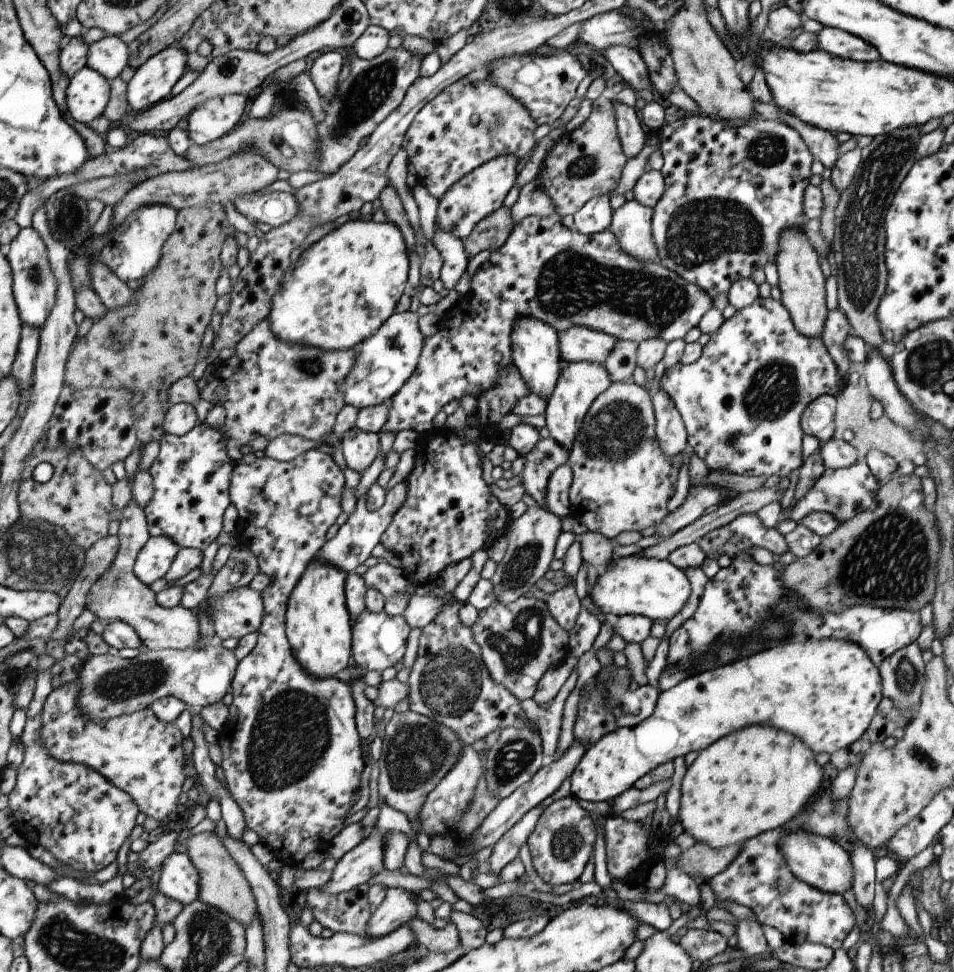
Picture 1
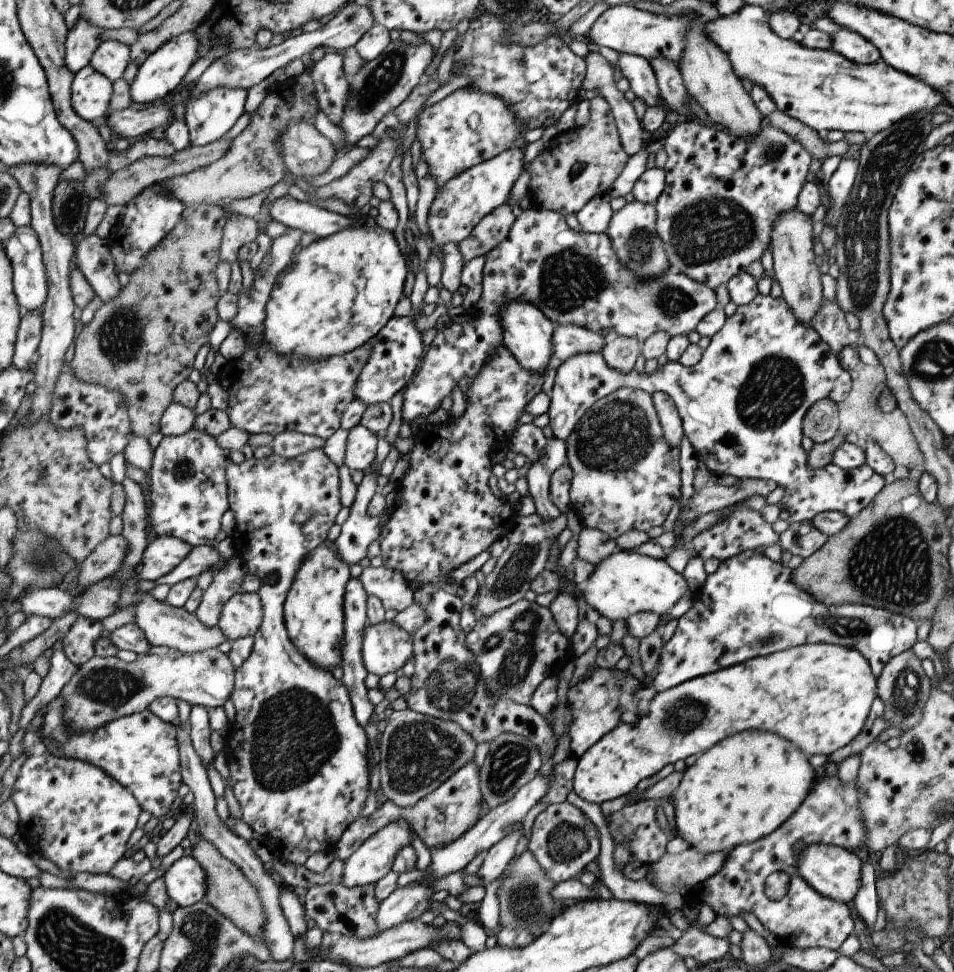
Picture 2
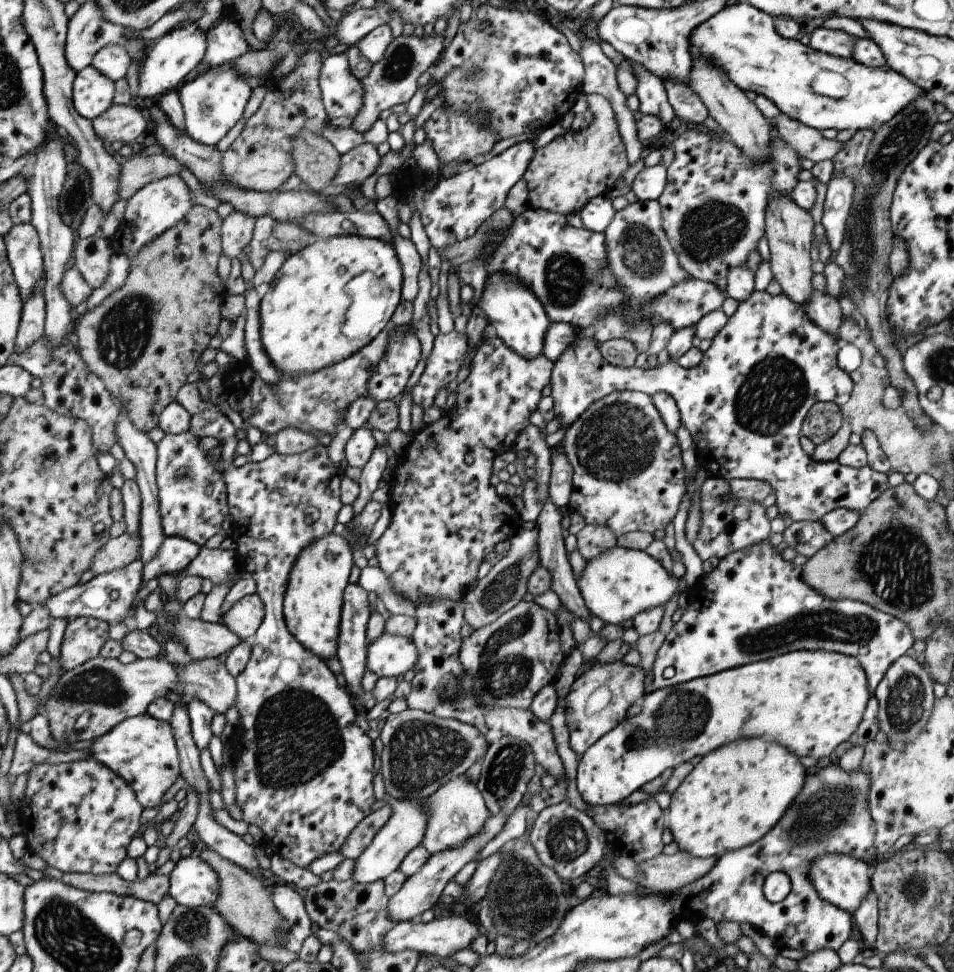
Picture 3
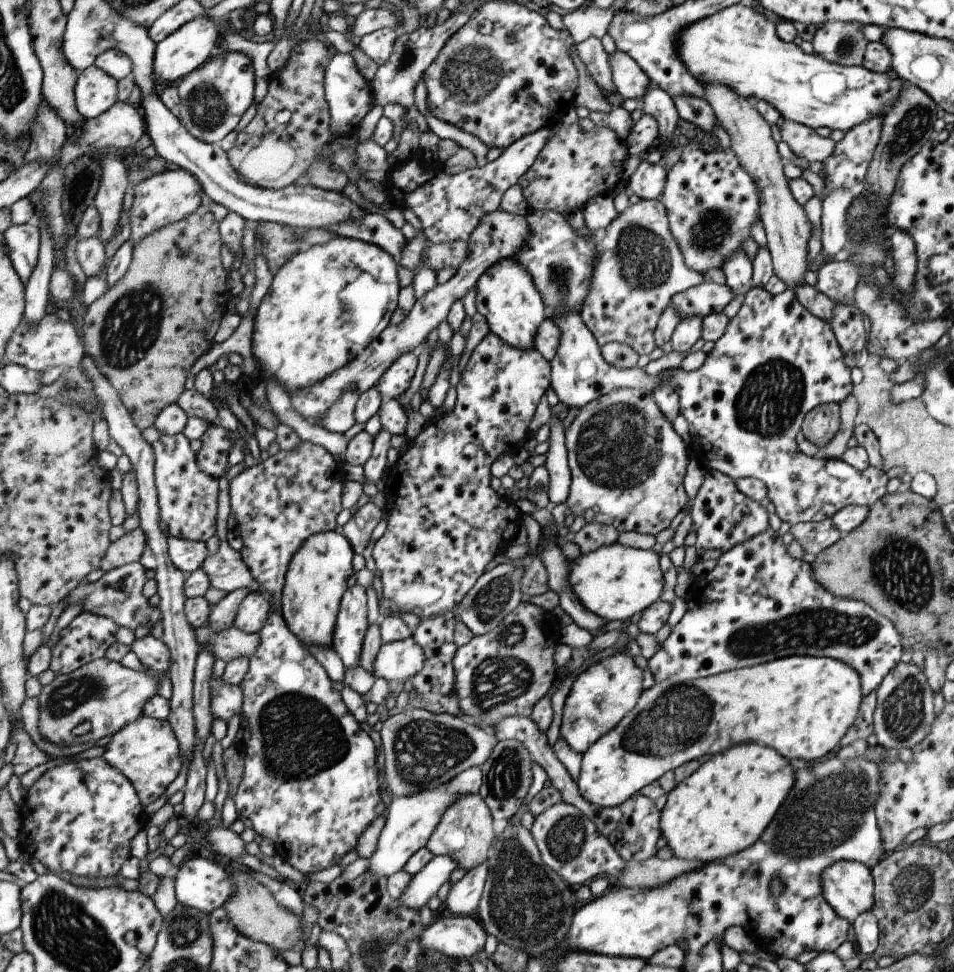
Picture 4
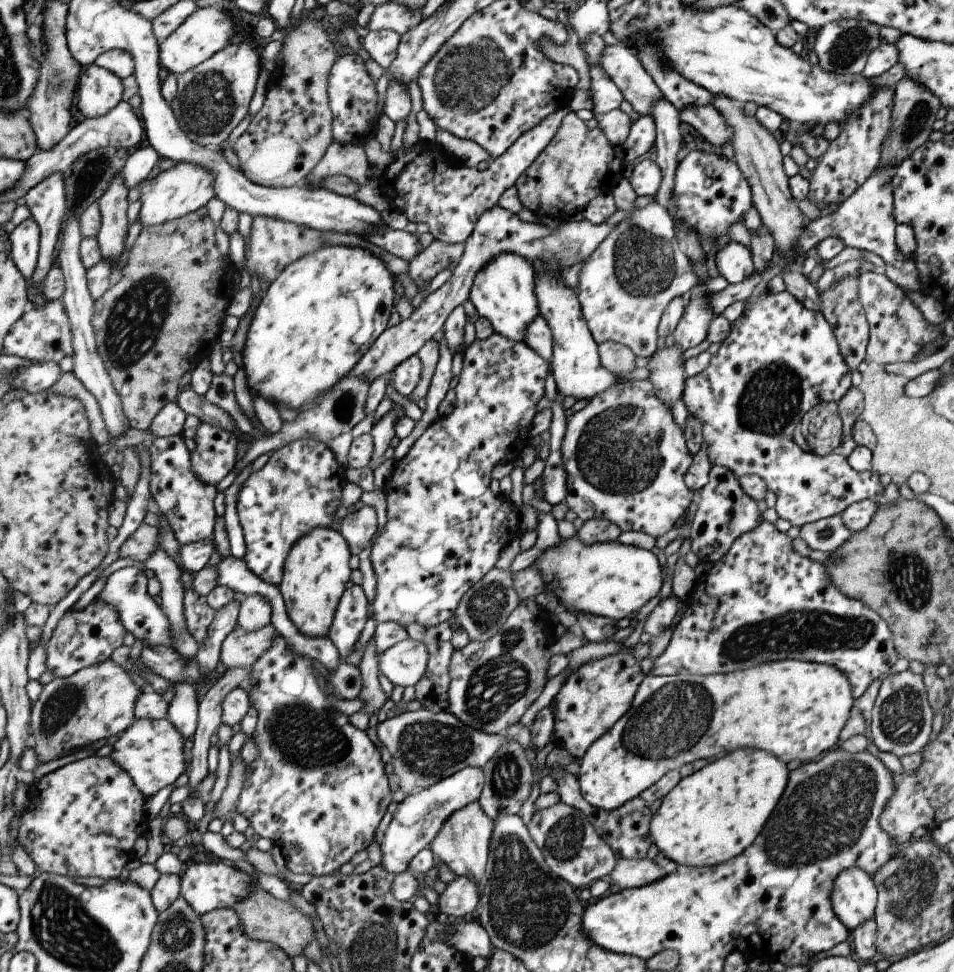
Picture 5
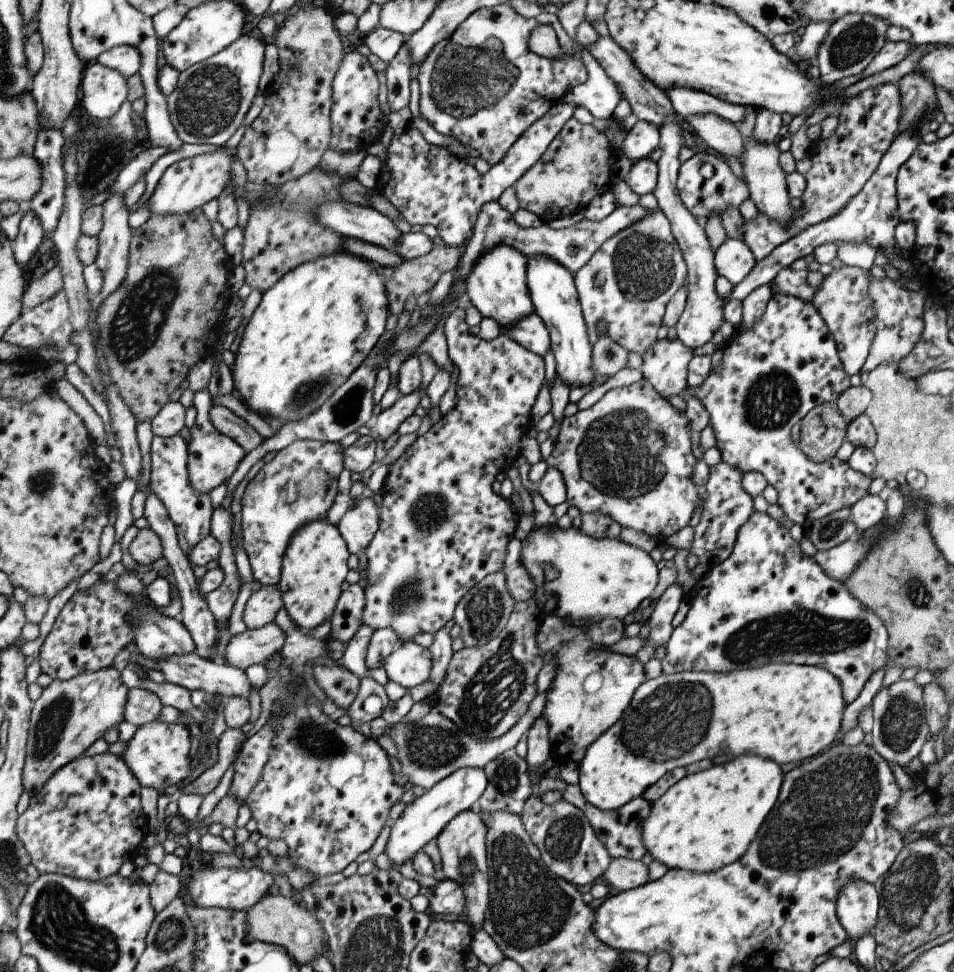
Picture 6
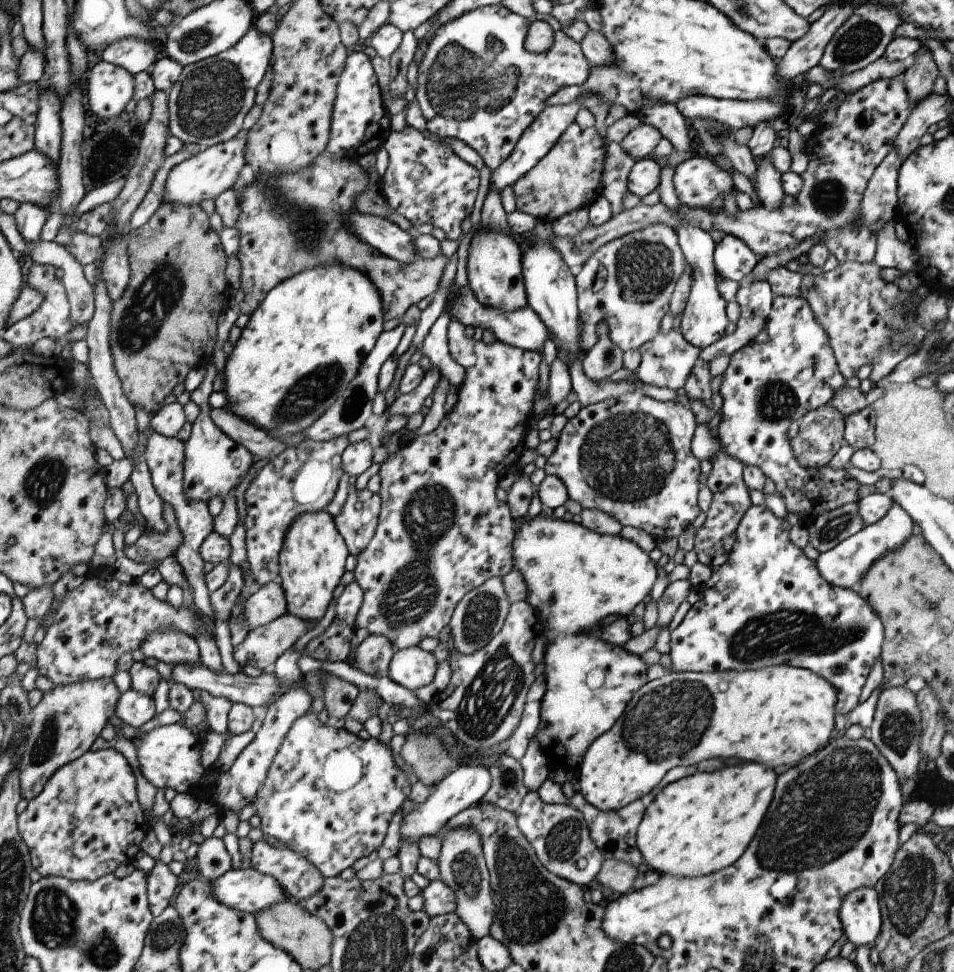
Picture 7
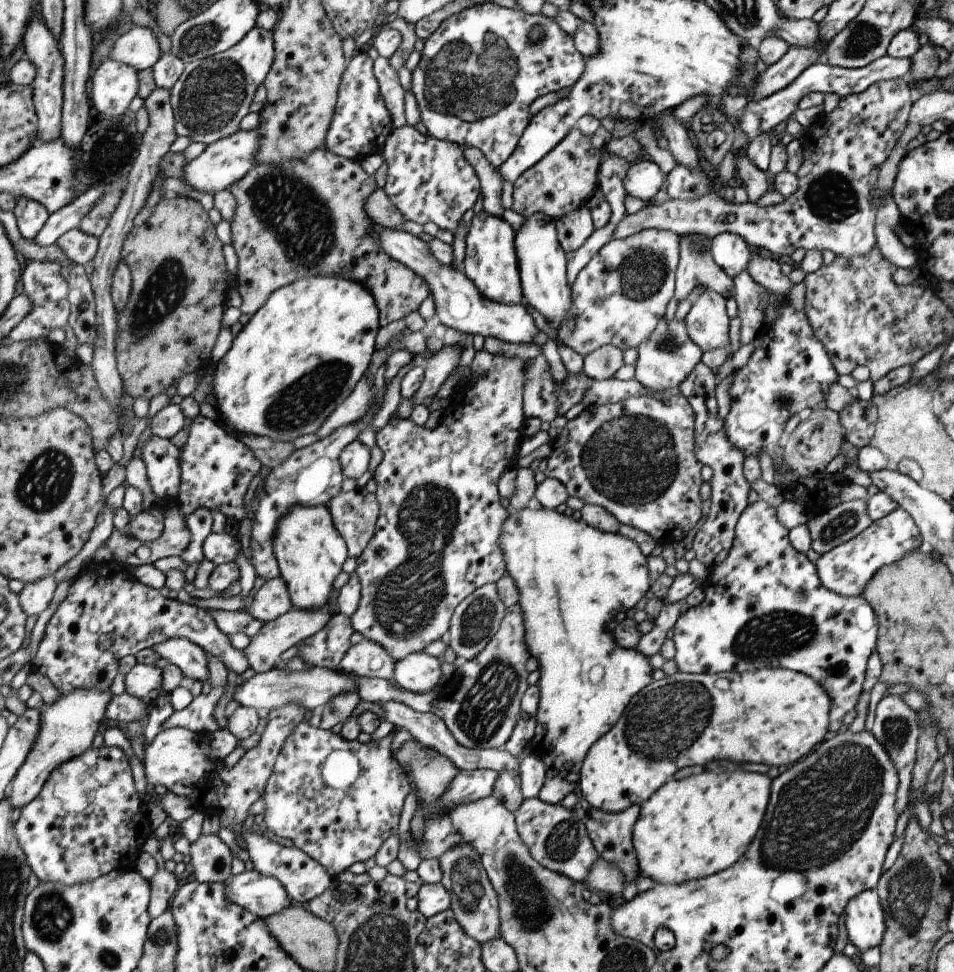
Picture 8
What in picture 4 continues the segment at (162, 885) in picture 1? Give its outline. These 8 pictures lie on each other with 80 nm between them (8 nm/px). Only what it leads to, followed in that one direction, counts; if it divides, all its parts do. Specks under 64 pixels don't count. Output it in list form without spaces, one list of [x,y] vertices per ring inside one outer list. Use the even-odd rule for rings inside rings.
[[[187,860],[178,866],[174,877],[176,901],[207,914],[225,904],[234,893],[232,876],[216,860]]]

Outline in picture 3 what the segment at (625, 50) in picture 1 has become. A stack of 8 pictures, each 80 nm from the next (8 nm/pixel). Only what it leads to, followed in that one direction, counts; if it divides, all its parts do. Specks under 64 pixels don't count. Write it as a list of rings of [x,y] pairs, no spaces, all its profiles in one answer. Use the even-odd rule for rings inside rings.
[[[630,62],[637,77],[637,86],[634,94],[638,98],[639,112],[643,115],[656,116],[668,128],[669,121],[674,116],[669,104],[663,82],[648,73],[640,64]]]

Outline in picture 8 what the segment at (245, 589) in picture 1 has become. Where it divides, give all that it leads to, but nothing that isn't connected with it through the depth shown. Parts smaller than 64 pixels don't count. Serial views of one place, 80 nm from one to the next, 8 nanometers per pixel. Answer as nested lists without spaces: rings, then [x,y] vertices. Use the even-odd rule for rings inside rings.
[[[277,575],[267,579],[255,592],[247,612],[266,623],[285,614],[292,607],[284,580]]]

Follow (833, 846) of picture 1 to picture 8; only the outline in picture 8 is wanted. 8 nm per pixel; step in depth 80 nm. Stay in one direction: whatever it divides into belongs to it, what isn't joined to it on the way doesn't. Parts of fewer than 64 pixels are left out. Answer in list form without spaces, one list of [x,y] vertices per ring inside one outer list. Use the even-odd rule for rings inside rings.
[[[874,889],[864,890],[844,907],[846,940],[863,953],[881,942],[886,926],[883,907]]]

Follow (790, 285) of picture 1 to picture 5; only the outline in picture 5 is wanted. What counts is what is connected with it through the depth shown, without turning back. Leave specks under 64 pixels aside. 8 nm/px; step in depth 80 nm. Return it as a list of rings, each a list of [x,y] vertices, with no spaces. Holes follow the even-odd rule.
[[[712,95],[711,106],[722,114],[724,121],[732,128],[731,146],[734,152],[734,163],[746,178],[752,206],[758,211],[762,225],[771,233],[774,242],[774,253],[784,262],[781,273],[789,271],[794,256],[794,242],[802,232],[807,220],[797,208],[796,201],[788,189],[788,176],[782,167],[782,156],[779,151],[779,137],[763,128],[755,117],[743,114],[743,104],[723,95]]]

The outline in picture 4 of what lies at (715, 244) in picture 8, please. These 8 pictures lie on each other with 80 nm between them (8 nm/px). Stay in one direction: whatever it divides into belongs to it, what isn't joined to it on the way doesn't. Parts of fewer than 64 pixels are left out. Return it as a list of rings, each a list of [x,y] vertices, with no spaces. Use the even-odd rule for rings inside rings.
[[[742,249],[733,251],[720,266],[725,278],[725,284],[735,295],[744,295],[752,288],[752,264],[750,258]]]

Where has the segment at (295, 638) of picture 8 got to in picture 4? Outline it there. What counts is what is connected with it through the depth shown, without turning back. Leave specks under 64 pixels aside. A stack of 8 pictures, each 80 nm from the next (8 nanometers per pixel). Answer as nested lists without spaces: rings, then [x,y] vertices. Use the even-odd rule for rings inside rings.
[[[207,625],[193,629],[198,650],[207,645],[215,658],[226,664],[236,658],[248,658],[255,652],[260,641],[259,633],[247,634],[235,625],[223,632],[213,633]]]

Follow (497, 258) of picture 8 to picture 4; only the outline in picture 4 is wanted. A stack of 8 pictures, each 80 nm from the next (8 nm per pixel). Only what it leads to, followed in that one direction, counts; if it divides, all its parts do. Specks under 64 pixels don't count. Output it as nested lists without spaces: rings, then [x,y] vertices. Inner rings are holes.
[[[511,257],[498,260],[477,277],[474,288],[476,312],[485,318],[490,332],[508,345],[530,349],[545,310],[527,269]]]

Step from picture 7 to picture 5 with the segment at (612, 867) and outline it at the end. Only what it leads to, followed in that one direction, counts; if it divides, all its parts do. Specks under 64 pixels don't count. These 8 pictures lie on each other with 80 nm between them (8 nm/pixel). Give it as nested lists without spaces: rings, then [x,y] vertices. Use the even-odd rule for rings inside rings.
[[[618,858],[609,874],[611,884],[620,890],[639,888],[659,880],[667,874],[667,868],[658,867],[652,860]]]

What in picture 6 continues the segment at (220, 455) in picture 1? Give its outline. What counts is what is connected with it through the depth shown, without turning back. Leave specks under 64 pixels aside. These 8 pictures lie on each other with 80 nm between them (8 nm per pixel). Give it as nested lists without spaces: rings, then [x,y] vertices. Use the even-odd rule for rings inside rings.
[[[179,434],[171,437],[157,437],[150,444],[150,480],[148,488],[156,498],[159,498],[161,506],[165,508],[168,518],[174,525],[176,540],[181,552],[187,554],[203,538],[210,535],[210,520],[213,508],[207,494],[195,492],[189,486],[187,479],[187,446]]]

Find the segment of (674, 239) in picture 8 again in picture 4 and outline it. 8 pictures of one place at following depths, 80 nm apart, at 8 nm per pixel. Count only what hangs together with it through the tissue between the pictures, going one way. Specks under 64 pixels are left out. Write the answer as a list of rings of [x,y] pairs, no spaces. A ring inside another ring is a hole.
[[[641,199],[629,205],[604,228],[596,240],[596,254],[590,274],[590,285],[579,306],[579,316],[598,345],[617,341],[630,346],[638,356],[649,355],[655,348],[654,328],[663,309],[670,304],[674,294],[707,282],[705,275],[684,263],[680,248],[669,230],[667,213],[658,199]]]

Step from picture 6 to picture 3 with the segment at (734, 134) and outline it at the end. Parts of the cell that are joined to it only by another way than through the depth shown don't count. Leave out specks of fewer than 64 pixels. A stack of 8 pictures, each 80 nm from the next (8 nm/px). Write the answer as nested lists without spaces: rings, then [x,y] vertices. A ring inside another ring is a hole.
[[[671,81],[663,83],[663,86],[674,116],[687,123],[703,124],[708,112],[696,92],[693,92],[687,85]]]

